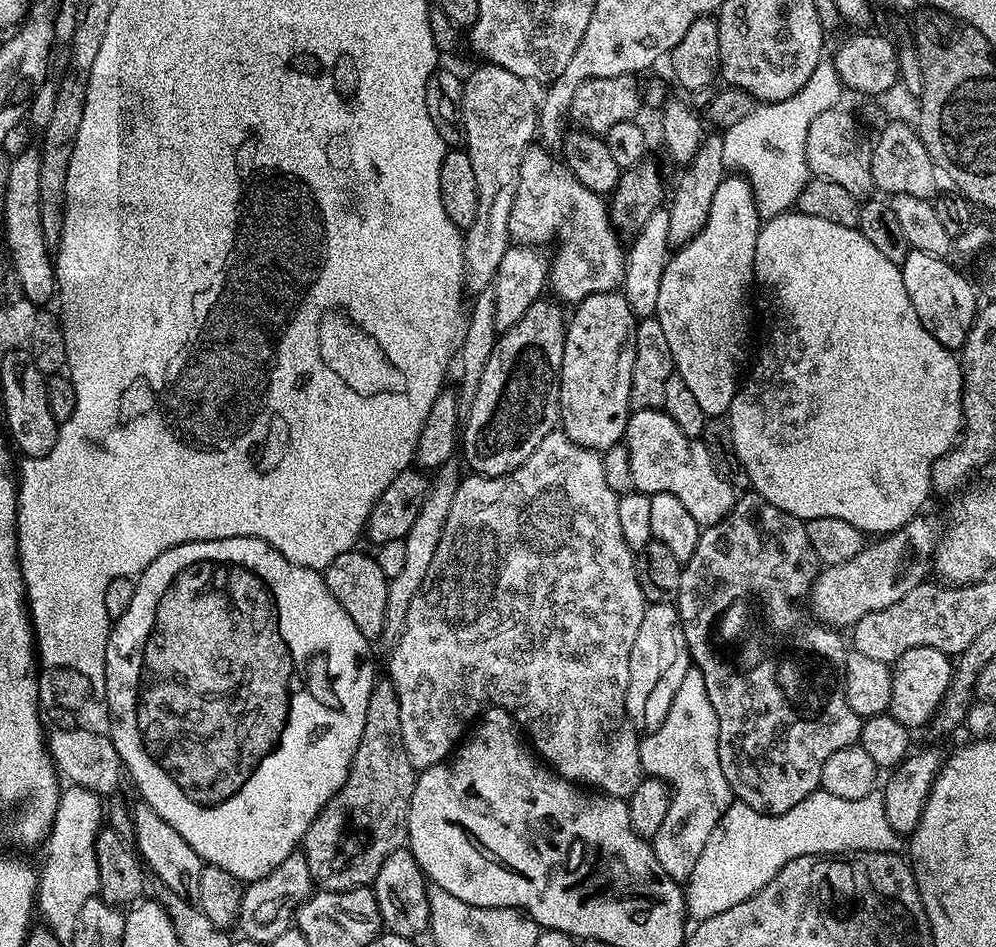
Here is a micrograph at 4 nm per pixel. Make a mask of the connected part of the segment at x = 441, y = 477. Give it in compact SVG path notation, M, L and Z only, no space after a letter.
M448 459L441 468L435 469L430 480L426 502L422 502L422 510L418 510L418 518L414 518L414 526L410 526L410 530L404 535L406 563L402 565L402 571L393 580L388 581L386 590L386 622L382 637L383 643L386 642L385 645L395 644L396 639L402 634L406 624L406 613L410 610L410 602L414 602L414 594L422 586L422 582L426 582L426 570L430 570L434 550L438 550L442 530L450 514L450 506L454 506L454 494L458 494L458 486L462 479L461 465L459 463L456 465L455 462L455 459Z

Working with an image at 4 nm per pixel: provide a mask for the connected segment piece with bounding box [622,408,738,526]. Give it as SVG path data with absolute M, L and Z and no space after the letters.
M638 408L628 417L628 425L624 431L623 444L628 447L630 454L630 478L633 489L637 492L645 492L648 496L654 494L674 494L686 510L690 510L691 516L701 525L717 524L736 504L738 493L735 488L714 470L714 462L710 462L710 454L706 454L706 446L695 436L682 434L678 430L674 418L670 418L659 408Z

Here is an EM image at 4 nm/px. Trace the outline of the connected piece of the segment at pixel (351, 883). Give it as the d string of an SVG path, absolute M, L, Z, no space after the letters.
M377 679L376 685L370 690L370 702L366 702L366 726L362 730L362 742L358 742L358 750L352 759L346 782L332 795L330 802L326 802L326 806L322 806L322 810L316 815L314 822L310 822L310 826L306 830L302 841L302 851L306 862L310 866L312 883L317 889L325 892L345 892L351 888L362 888L371 885L375 881L378 870L382 870L382 862L386 862L386 858L390 858L390 854L394 854L394 850L407 845L410 802L414 798L414 786L416 785L417 775L418 769L410 762L410 758L406 758L406 746L402 742L402 718L398 714L398 694L394 690L391 679Z

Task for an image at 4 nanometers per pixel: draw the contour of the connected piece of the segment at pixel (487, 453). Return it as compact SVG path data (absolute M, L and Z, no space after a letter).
M541 298L532 303L530 310L526 310L514 326L497 335L490 362L486 362L486 370L482 370L470 414L462 424L463 463L468 463L475 475L505 476L513 472L526 462L526 458L530 458L530 454L534 454L534 450L538 450L538 442L542 442L546 434L557 431L560 422L560 367L566 327L566 312L564 316L563 310L555 299Z

